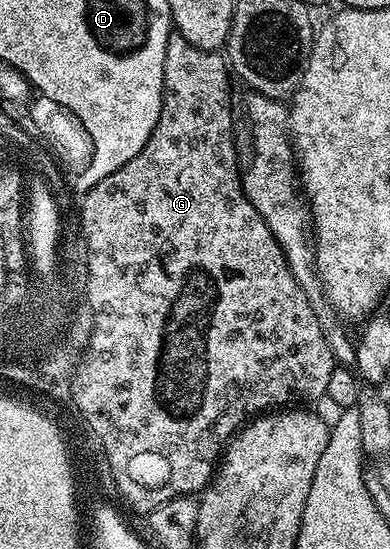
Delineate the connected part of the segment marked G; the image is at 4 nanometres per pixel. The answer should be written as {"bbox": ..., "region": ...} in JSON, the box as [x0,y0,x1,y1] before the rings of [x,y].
{"bbox":[75,31,336,515],"region":[[[178,31],[172,32],[165,47],[161,111],[145,147],[141,147],[141,151],[129,159],[129,163],[90,186],[83,197],[83,210],[79,213],[83,237],[87,240],[85,252],[91,256],[91,301],[94,301],[99,315],[91,354],[87,357],[86,365],[83,365],[82,373],[79,373],[75,393],[91,425],[101,431],[103,441],[106,441],[110,453],[107,459],[110,480],[119,488],[120,495],[143,515],[168,505],[175,497],[202,494],[217,468],[225,446],[248,418],[272,407],[307,403],[303,401],[316,402],[326,394],[330,376],[336,367],[329,343],[317,323],[317,315],[313,315],[313,307],[305,291],[301,291],[297,279],[293,279],[273,231],[269,231],[265,219],[257,215],[253,203],[249,203],[243,194],[241,157],[237,152],[237,117],[233,112],[230,80],[229,65],[222,52],[193,47],[193,43],[189,43],[189,39],[185,39]]]}

